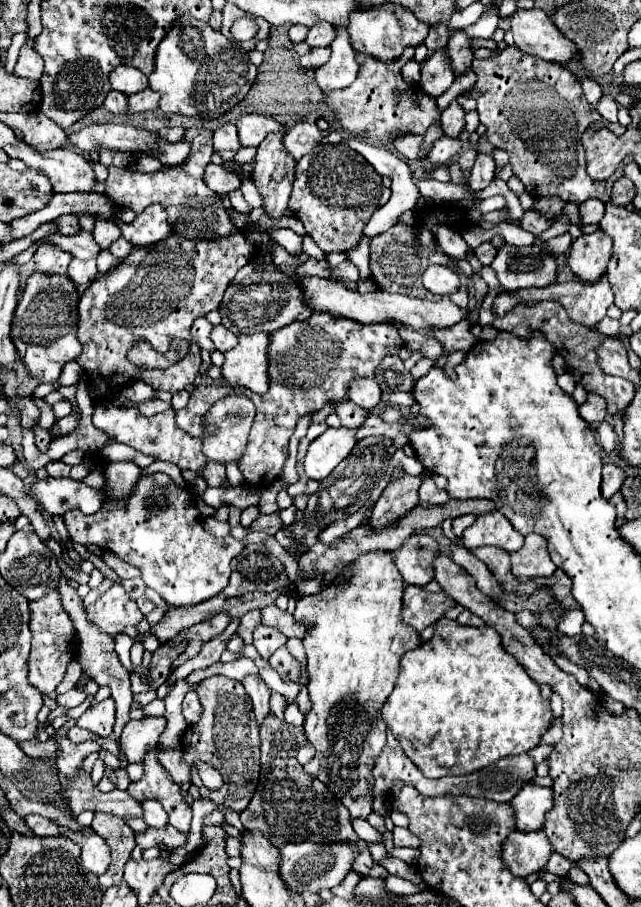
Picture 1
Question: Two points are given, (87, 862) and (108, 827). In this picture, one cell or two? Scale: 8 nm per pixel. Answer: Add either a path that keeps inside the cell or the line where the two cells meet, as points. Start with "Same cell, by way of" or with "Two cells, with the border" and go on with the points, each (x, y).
Two cells, with the border (91, 832), (104, 837), (111, 850), (110, 867), (104, 872), (104, 875), (99, 877)

